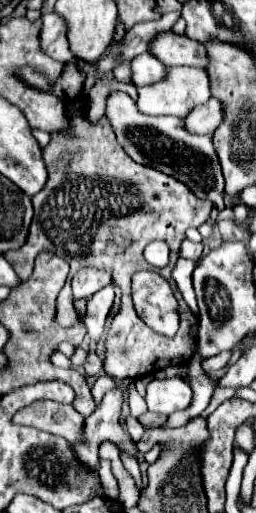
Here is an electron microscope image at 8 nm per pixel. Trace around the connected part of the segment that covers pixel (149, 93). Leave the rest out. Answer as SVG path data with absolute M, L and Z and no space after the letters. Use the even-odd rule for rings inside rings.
M188 66L168 68L168 76L162 82L138 88L138 108L144 114L152 114L152 116L184 118L188 112L192 112L192 108L208 102L210 98L212 98L212 94L210 94L210 80L208 80L206 70L188 68Z

